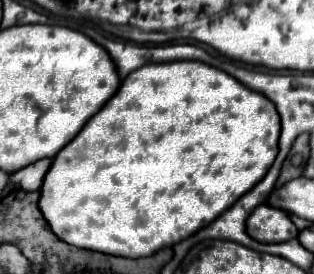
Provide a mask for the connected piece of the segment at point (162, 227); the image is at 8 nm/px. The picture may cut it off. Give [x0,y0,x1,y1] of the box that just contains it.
[40,61,280,257]

